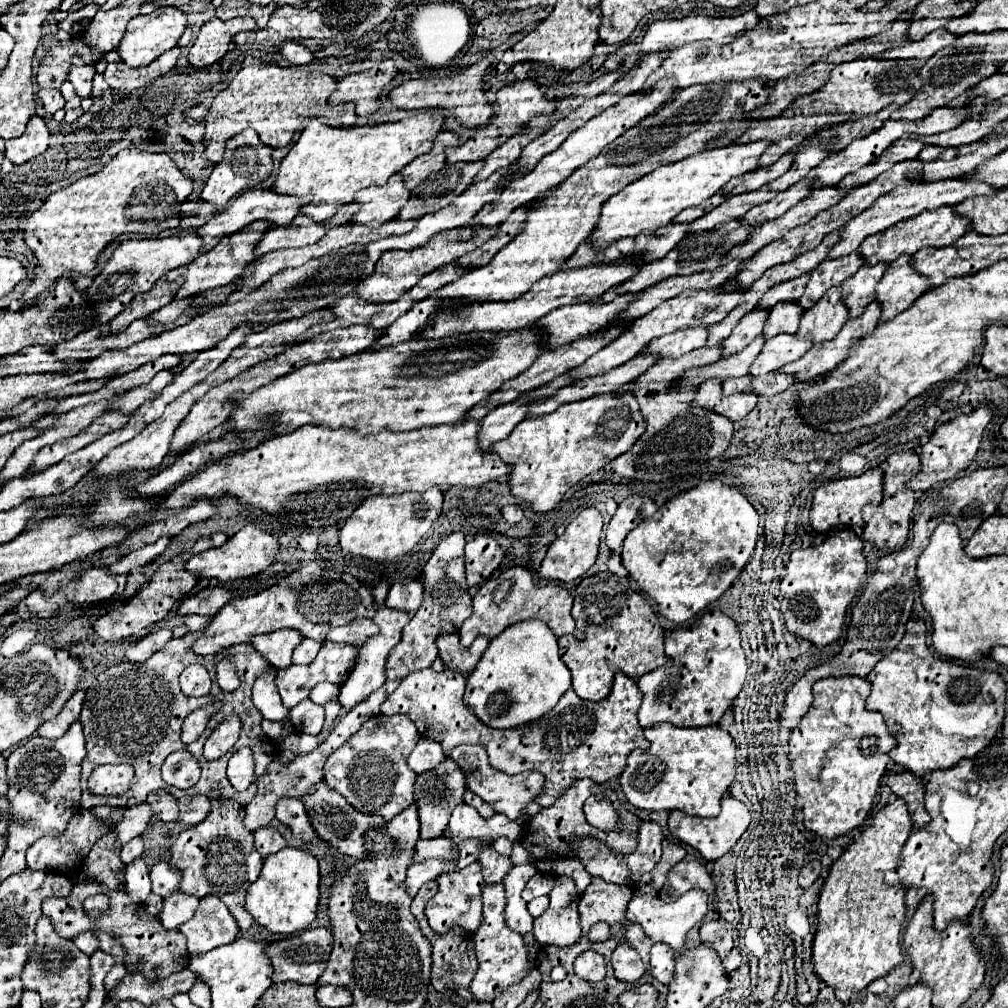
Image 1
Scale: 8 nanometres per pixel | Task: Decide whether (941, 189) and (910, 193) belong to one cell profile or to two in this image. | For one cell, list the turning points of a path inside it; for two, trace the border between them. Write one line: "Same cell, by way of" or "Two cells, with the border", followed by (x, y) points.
Same cell, by way of (926, 189)

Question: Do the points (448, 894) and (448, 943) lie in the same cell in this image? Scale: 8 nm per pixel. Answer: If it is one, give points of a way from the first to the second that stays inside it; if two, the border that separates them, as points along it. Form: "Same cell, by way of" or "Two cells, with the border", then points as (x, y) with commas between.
Two cells, with the border (436, 880), (439, 888), (438, 893), (425, 907), (426, 918), (432, 930), (444, 935), (452, 927), (458, 925), (473, 933)

